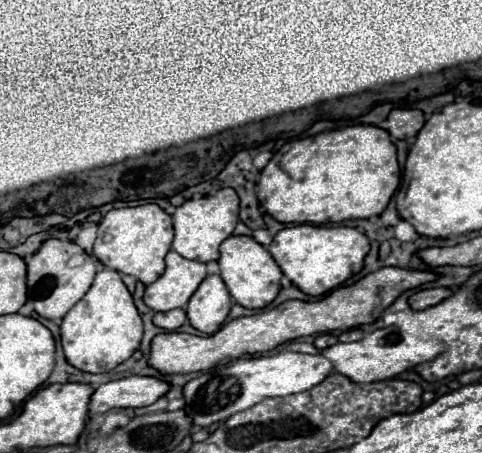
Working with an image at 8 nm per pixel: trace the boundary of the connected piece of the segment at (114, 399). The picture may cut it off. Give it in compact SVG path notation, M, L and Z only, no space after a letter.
M128 376L112 380L96 388L90 400L90 416L104 414L114 408L142 408L154 404L170 392L170 384L154 376Z

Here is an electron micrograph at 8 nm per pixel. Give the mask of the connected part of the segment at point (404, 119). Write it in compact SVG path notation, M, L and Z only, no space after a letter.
M392 110L390 116L382 122L382 128L390 132L390 136L398 140L408 140L414 138L420 128L424 126L426 118L420 110Z

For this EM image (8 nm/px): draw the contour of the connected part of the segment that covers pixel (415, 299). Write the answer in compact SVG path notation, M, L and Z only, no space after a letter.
M428 288L428 290L420 290L420 292L412 294L408 302L410 302L412 310L424 310L424 308L440 304L448 296L452 296L452 290L448 290L448 288Z

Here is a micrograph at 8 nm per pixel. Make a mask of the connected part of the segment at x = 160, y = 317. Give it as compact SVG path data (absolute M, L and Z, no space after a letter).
M180 308L170 310L170 312L158 312L154 316L154 324L162 330L168 330L168 332L176 332L184 322L186 322L186 312Z

